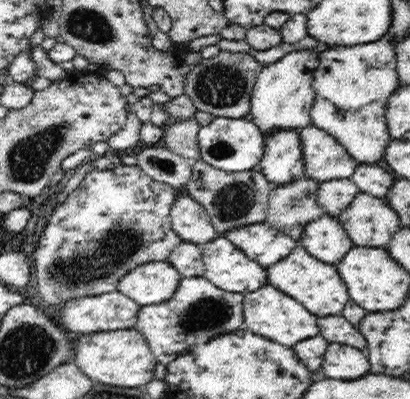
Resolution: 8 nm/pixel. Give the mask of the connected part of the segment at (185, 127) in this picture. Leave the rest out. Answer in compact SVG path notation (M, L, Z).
M194 118L179 119L164 129L161 144L183 158L198 161L201 159L197 142L199 128L200 124Z

